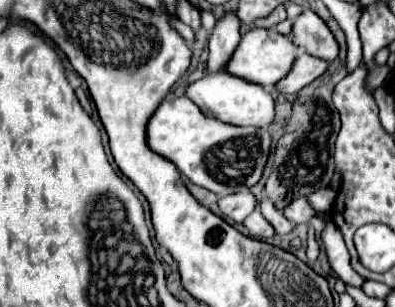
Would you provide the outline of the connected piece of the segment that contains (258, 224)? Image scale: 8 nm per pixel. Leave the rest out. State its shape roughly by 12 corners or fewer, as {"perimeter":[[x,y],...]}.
{"perimeter":[[259,209],[243,221],[253,237],[269,239],[275,229]]}

